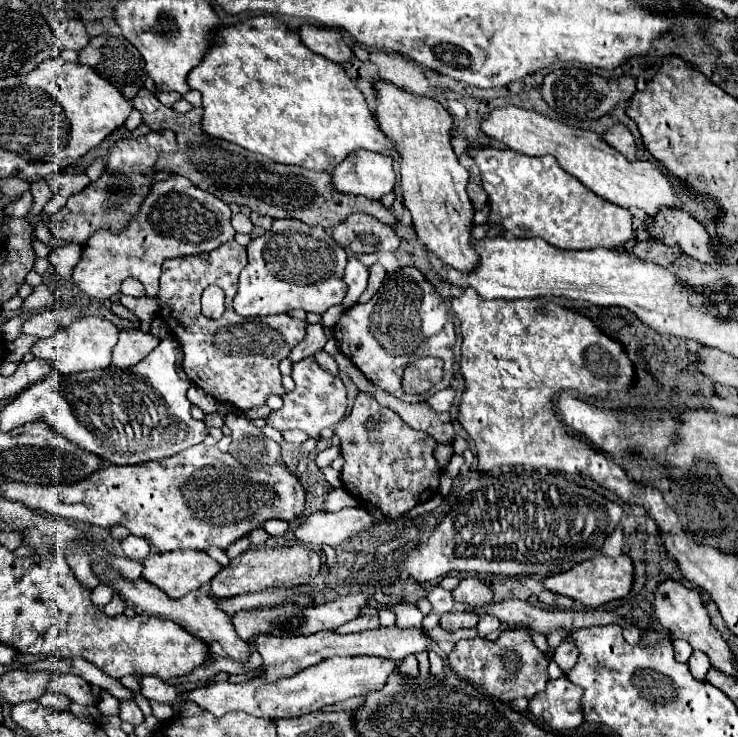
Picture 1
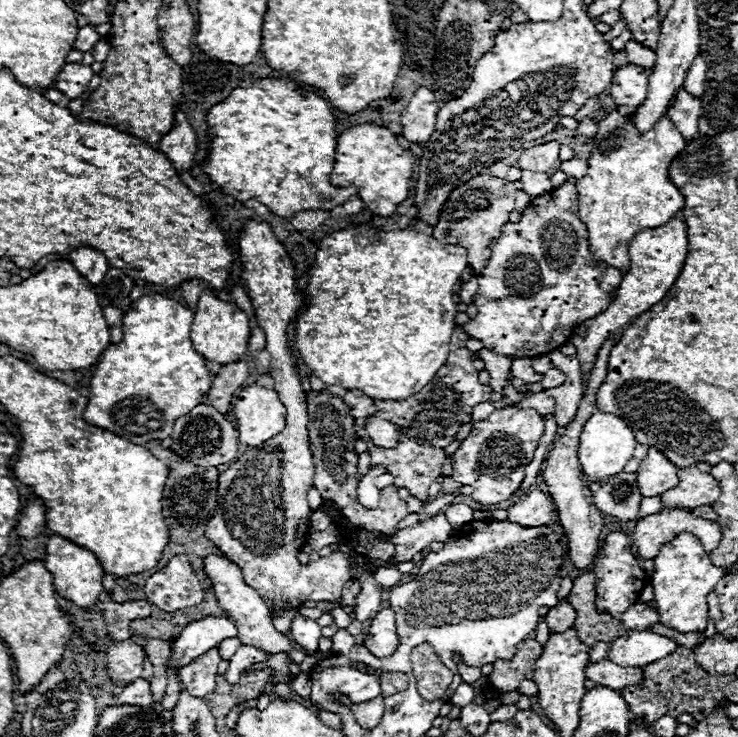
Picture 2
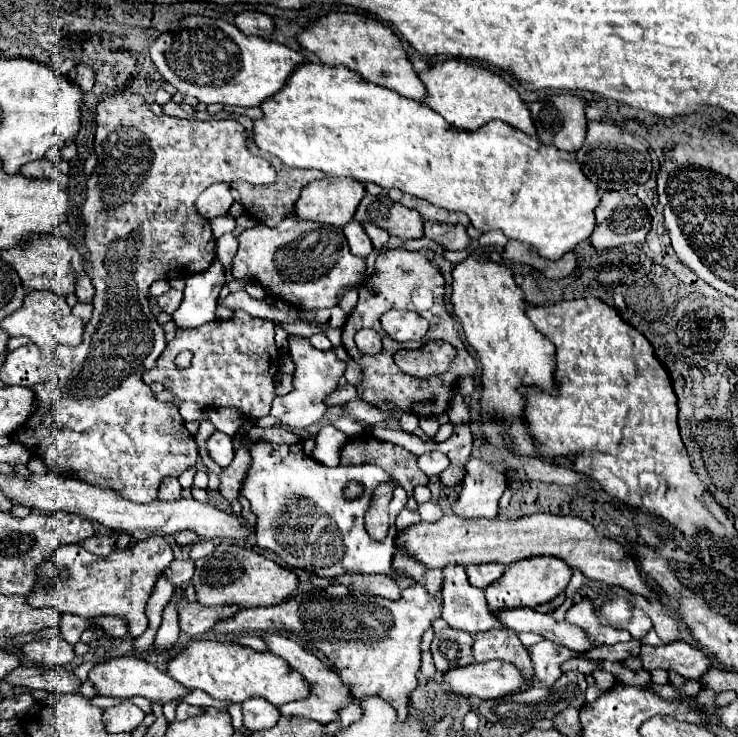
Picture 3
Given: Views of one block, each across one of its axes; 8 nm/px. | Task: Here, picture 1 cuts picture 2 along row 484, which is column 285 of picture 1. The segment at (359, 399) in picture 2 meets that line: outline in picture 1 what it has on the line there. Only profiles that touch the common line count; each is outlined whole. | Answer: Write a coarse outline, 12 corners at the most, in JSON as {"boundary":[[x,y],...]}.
{"boundary":[[314,358],[296,362],[296,388],[266,422],[318,438],[344,418],[346,388]]}

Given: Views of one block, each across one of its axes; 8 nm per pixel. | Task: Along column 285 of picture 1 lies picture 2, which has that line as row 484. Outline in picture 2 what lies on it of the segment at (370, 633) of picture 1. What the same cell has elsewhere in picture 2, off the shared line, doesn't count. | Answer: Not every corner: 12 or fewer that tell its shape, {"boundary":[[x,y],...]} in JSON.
{"boundary":[[648,448],[638,472],[642,496],[678,486],[678,468]]}

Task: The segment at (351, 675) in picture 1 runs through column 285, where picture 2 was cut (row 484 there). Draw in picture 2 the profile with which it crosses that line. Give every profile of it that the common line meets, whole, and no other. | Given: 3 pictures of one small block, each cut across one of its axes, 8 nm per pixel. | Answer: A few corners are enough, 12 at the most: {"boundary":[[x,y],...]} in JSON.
{"boundary":[[696,466],[680,468],[680,484],[662,494],[668,508],[712,506],[718,482]]}

